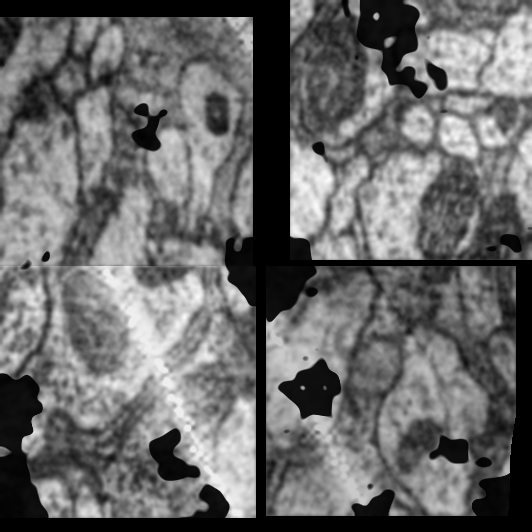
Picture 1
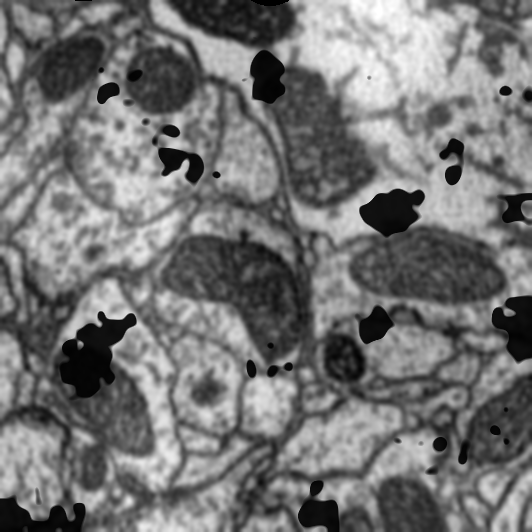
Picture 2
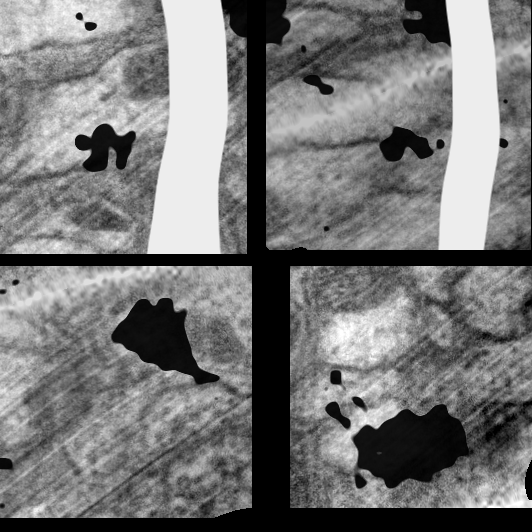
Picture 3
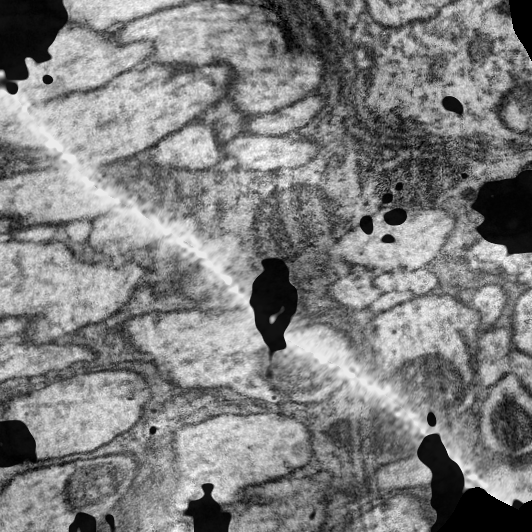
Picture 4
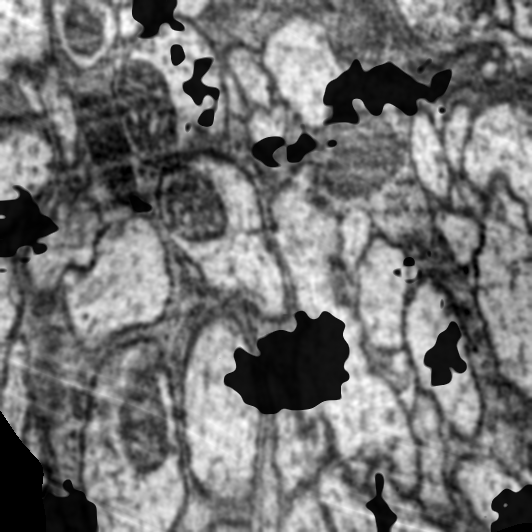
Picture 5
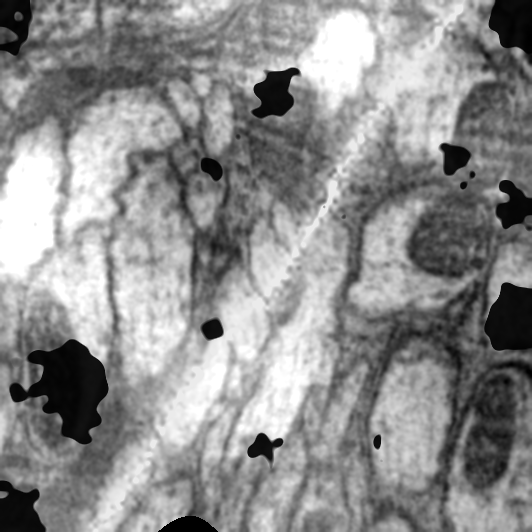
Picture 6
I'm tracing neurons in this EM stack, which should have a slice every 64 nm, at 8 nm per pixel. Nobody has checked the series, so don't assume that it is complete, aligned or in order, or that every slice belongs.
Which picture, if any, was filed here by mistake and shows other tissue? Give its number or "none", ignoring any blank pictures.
2

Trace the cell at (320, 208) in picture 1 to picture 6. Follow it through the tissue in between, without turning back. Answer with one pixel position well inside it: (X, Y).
(344, 45)

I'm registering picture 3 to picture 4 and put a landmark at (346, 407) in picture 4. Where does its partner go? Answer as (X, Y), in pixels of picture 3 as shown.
(300, 275)

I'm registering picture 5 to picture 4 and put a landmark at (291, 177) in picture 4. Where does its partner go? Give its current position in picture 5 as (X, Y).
(402, 155)

